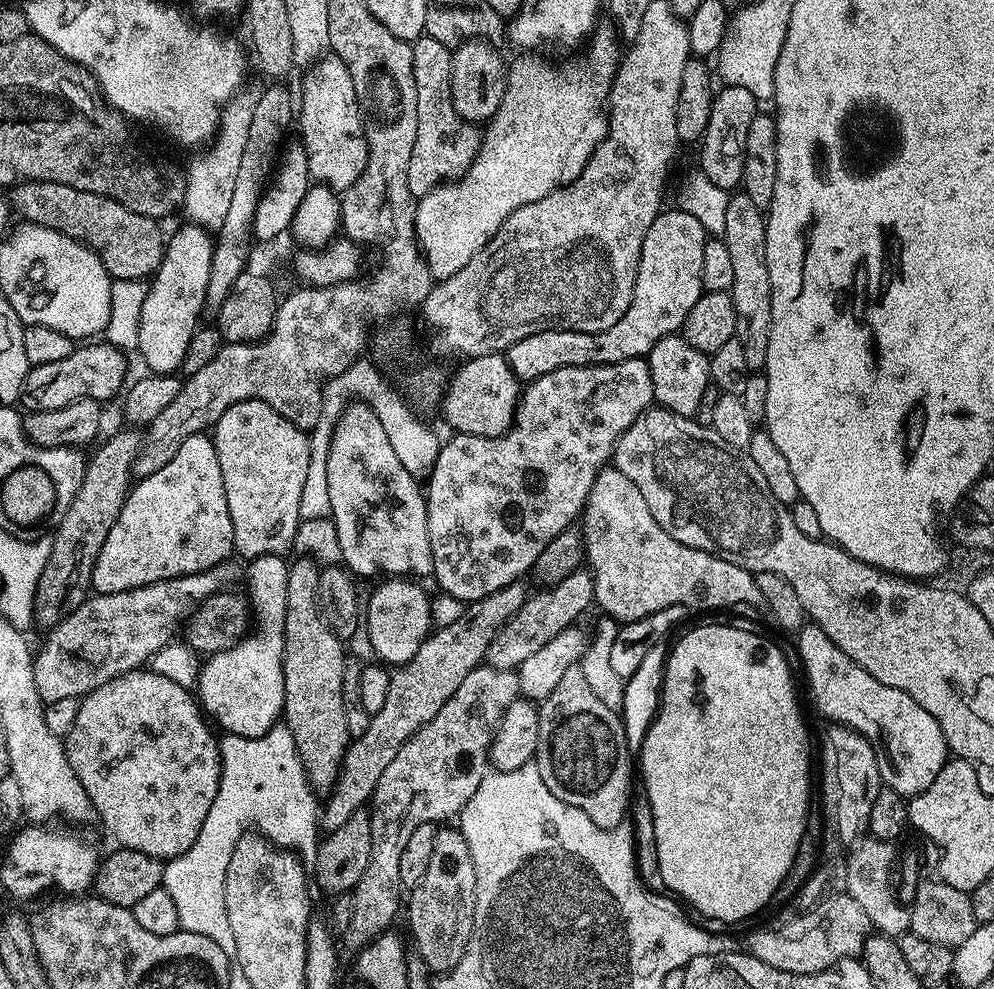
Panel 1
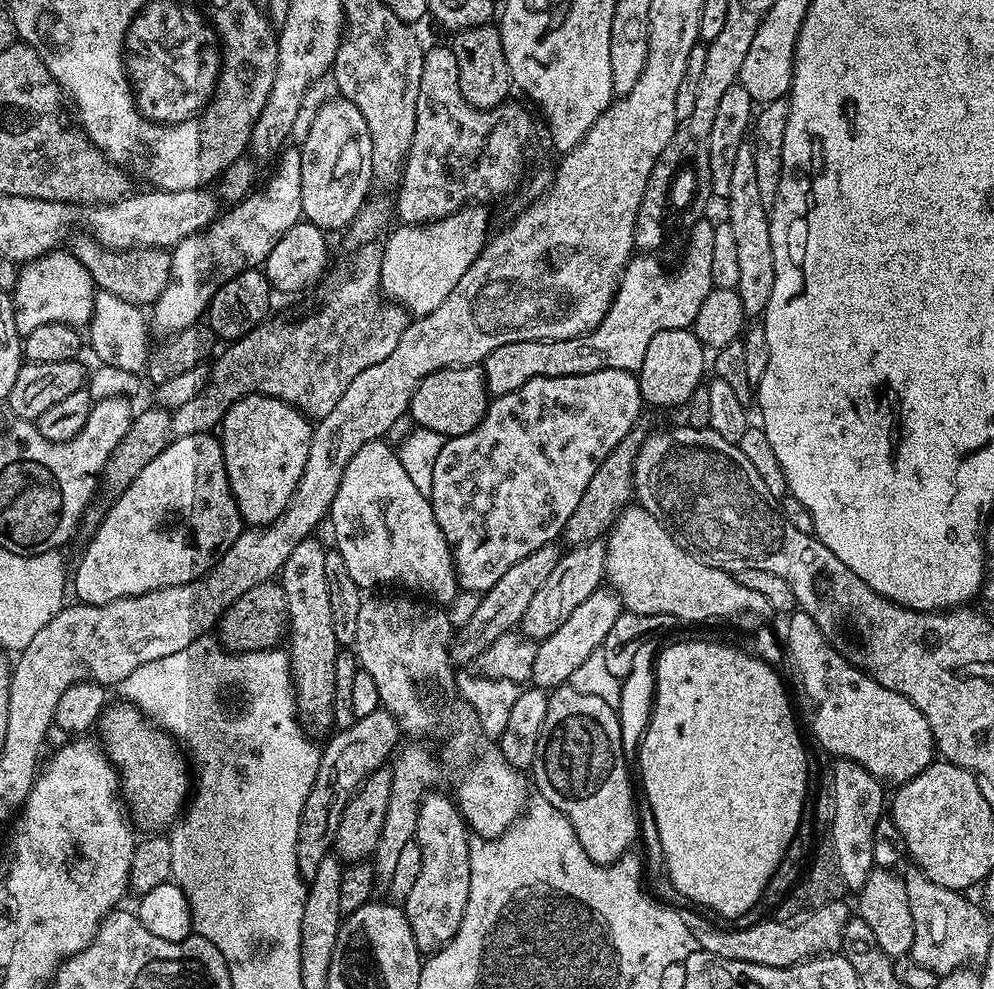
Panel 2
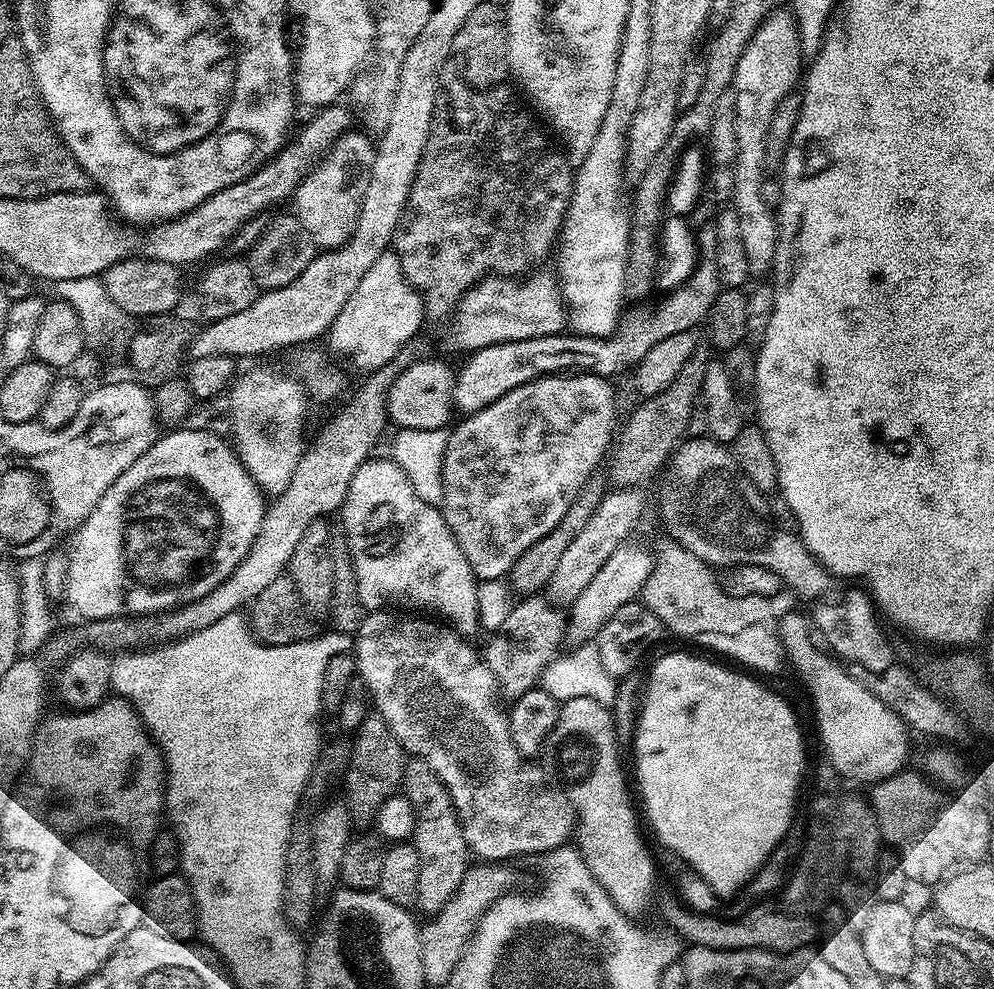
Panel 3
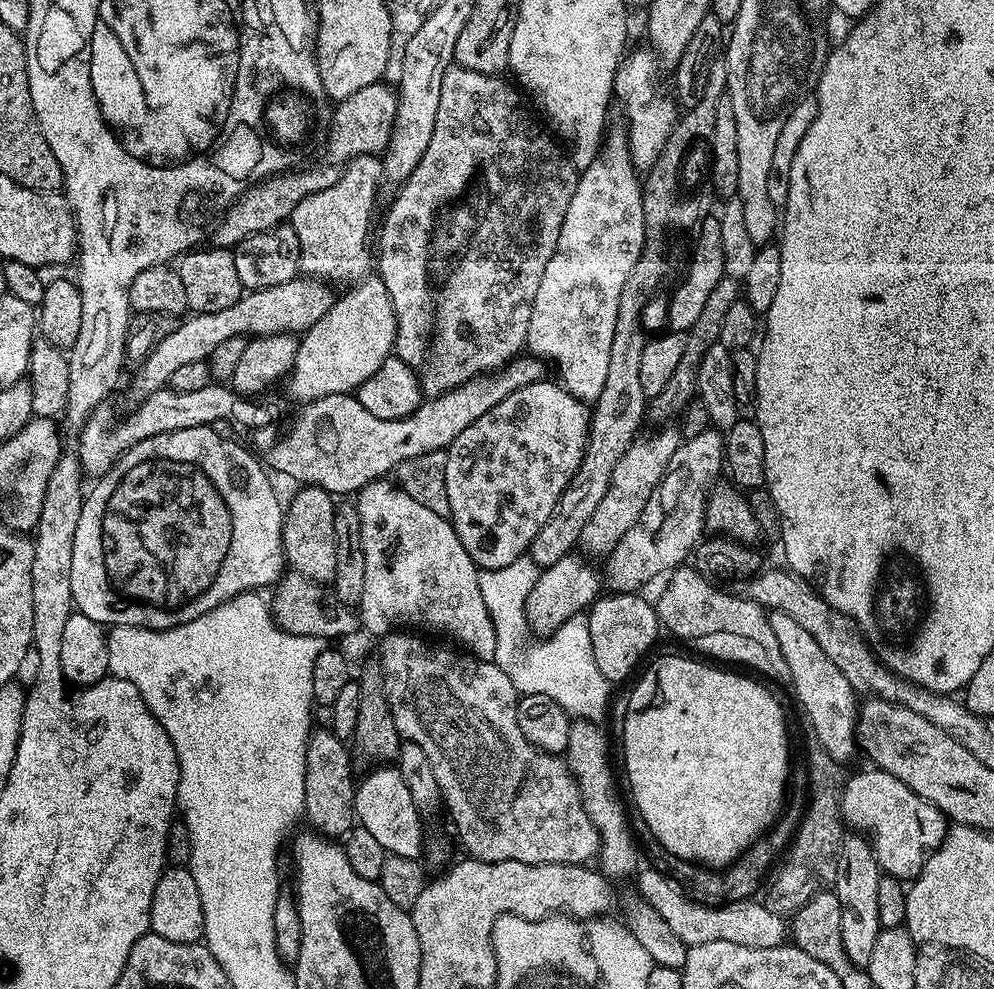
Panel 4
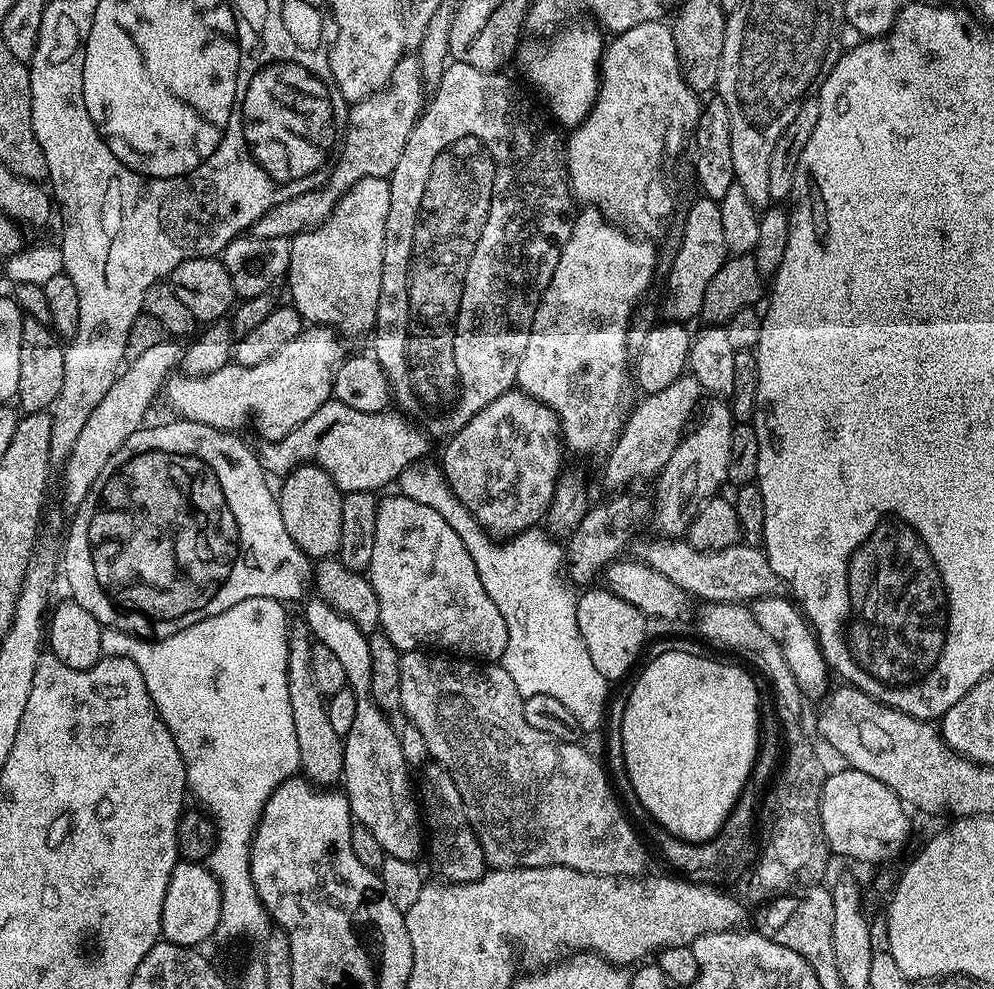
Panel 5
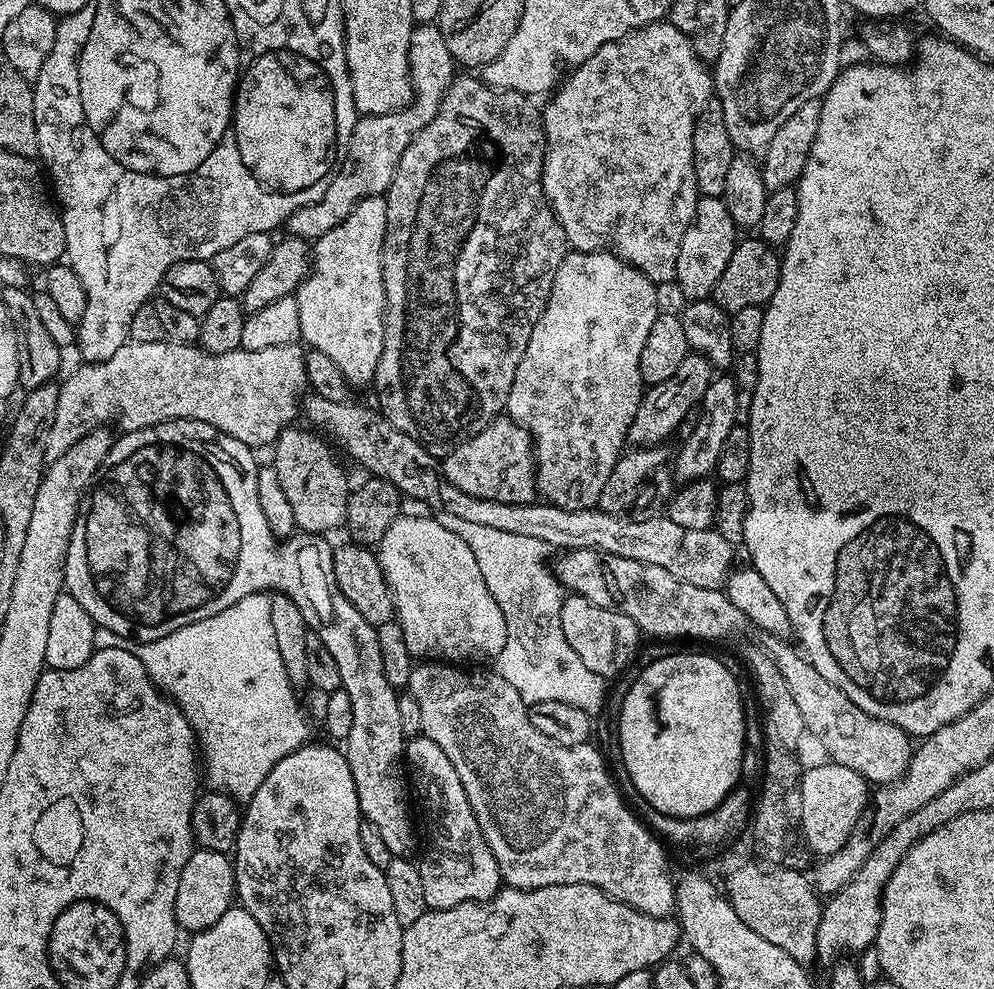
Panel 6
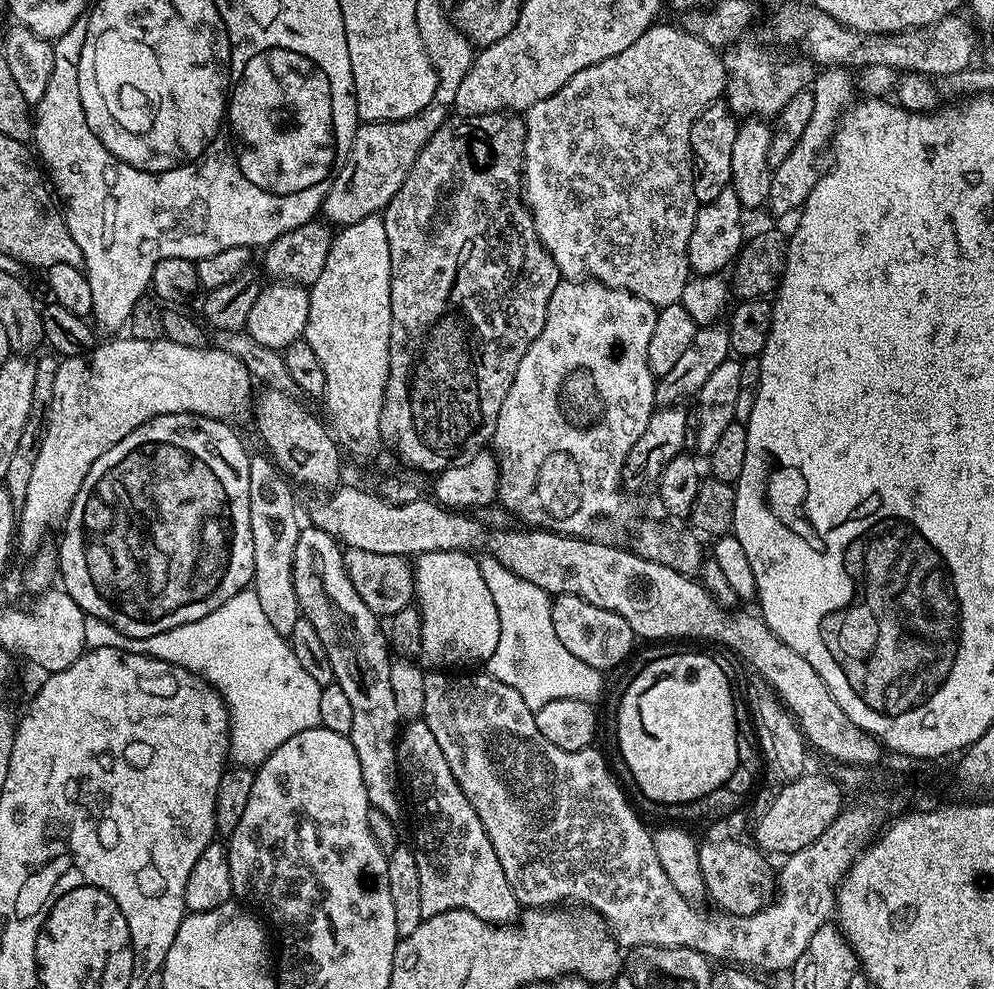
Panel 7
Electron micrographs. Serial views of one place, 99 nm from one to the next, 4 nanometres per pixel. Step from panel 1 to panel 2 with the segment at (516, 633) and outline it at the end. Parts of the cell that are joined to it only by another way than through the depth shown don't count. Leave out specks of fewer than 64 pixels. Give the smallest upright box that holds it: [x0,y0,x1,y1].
[522,538,606,642]

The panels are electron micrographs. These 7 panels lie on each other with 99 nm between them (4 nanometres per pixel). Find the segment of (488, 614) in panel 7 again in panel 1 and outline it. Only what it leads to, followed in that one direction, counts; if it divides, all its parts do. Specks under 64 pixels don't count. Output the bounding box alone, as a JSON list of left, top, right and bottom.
[324,402,432,578]

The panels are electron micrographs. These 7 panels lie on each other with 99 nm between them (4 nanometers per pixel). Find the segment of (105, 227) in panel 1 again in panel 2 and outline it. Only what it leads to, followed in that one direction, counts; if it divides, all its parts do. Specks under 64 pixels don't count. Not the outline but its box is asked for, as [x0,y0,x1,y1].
[70,235,171,306]

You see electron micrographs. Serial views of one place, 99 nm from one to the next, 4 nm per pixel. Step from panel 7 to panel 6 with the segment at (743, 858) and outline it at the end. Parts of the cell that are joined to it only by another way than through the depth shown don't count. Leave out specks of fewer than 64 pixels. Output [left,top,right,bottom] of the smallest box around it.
[726,862,822,965]

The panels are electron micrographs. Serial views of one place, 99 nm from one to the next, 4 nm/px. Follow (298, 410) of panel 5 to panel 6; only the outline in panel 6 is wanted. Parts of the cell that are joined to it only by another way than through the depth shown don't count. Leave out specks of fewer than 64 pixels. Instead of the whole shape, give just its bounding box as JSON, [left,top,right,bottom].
[45,338,308,462]

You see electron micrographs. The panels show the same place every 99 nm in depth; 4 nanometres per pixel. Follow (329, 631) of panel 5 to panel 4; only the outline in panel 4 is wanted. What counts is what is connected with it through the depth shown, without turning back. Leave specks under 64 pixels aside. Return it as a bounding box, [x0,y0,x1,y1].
[355,766,426,860]

